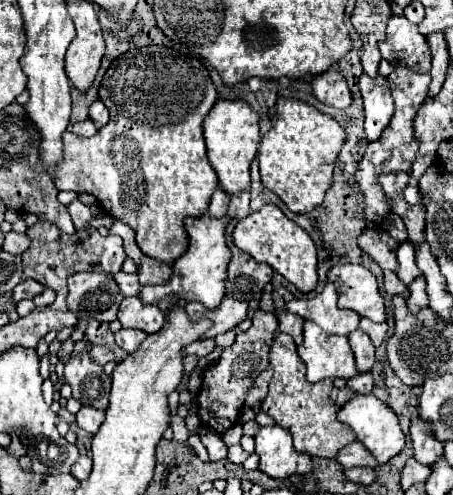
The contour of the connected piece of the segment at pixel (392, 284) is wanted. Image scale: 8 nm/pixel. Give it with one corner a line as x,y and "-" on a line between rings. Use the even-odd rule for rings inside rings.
384,272
384,288
386,288
386,292
390,294
390,296
394,296
394,294
402,294
404,298
408,298
408,288
400,282
400,278
396,276
396,272

